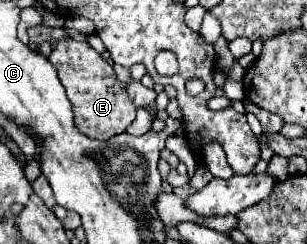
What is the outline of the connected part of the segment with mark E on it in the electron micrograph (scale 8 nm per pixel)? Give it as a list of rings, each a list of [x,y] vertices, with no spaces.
[[[62,39],[52,45],[48,61],[54,65],[60,83],[66,89],[66,95],[72,103],[74,123],[90,139],[110,139],[118,133],[124,133],[136,117],[136,107],[126,91],[126,83],[120,83],[114,75],[114,69],[96,53],[90,45],[78,43],[74,39]]]

